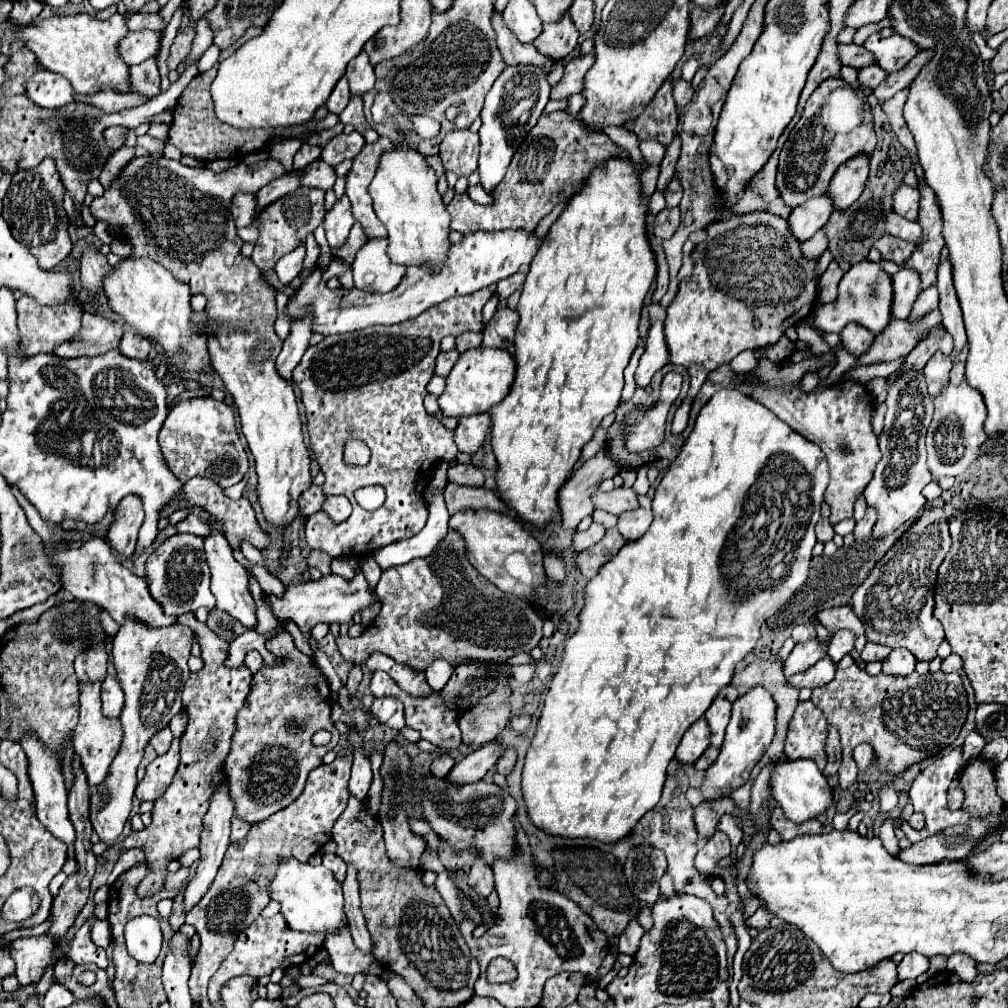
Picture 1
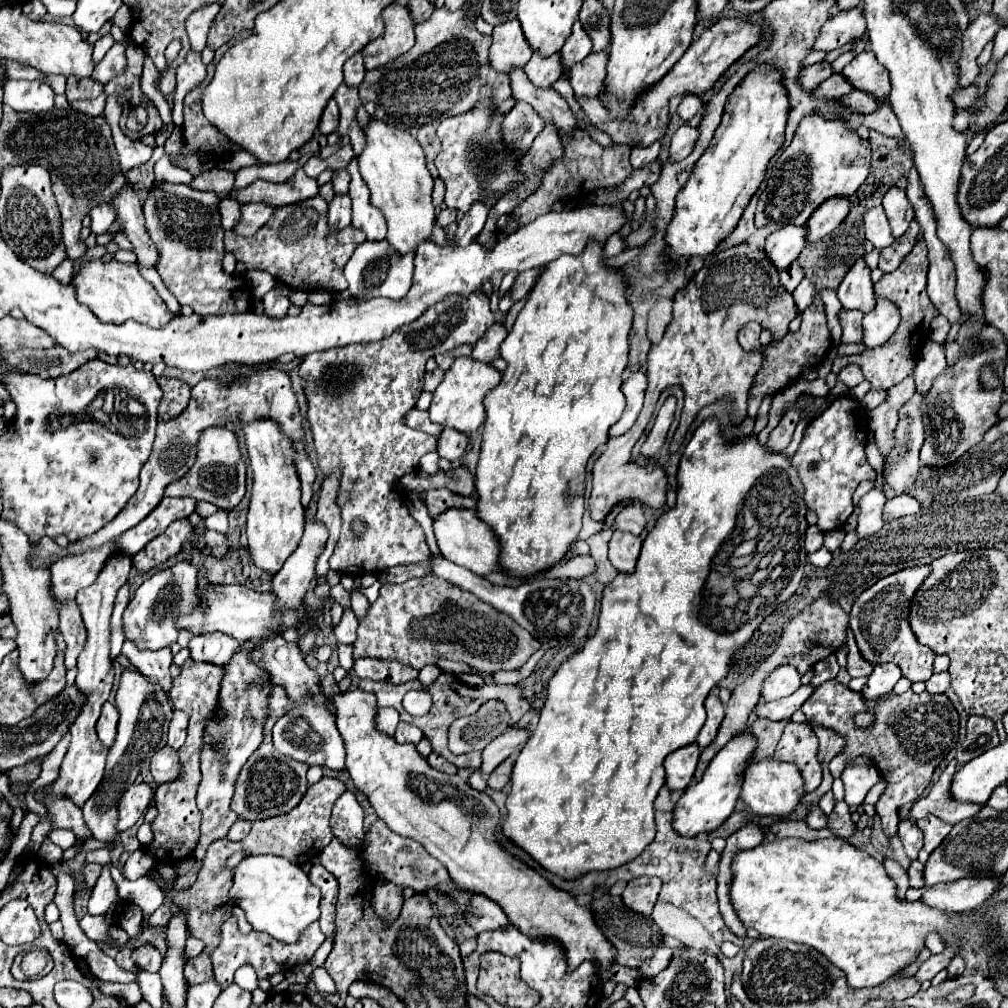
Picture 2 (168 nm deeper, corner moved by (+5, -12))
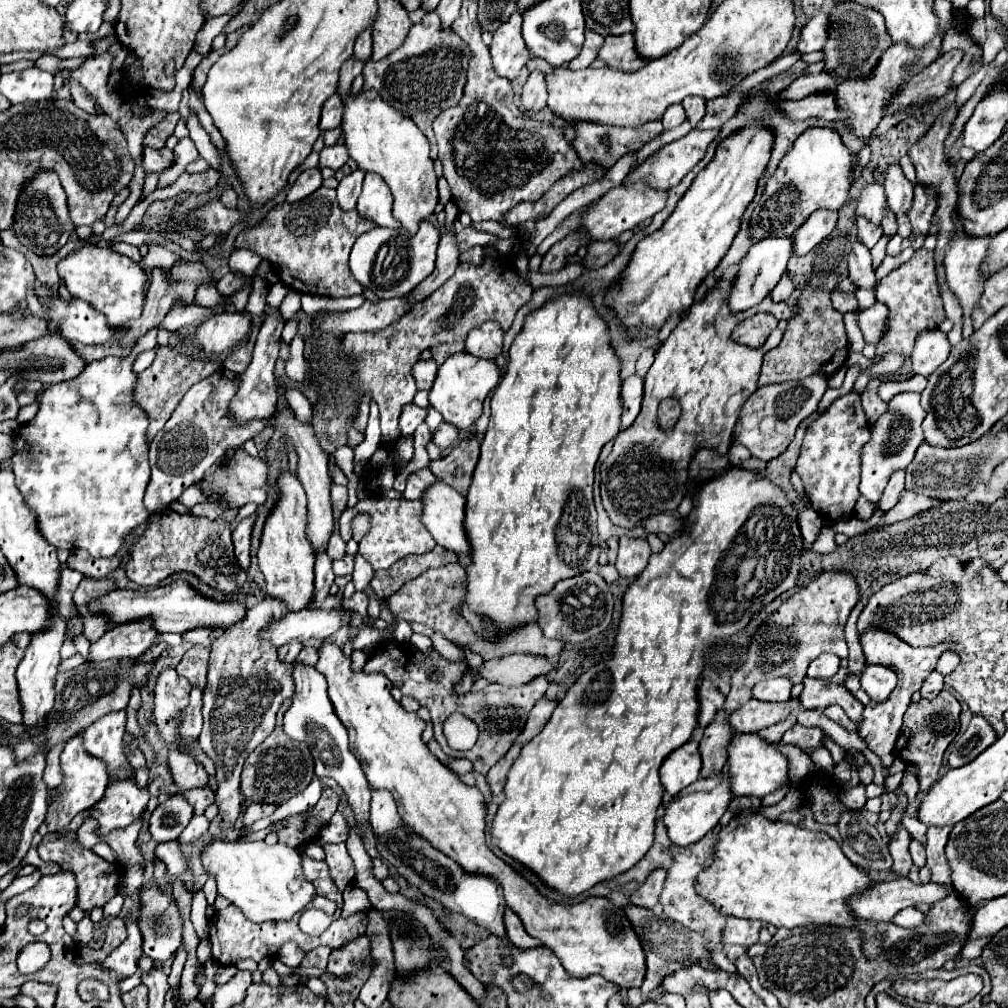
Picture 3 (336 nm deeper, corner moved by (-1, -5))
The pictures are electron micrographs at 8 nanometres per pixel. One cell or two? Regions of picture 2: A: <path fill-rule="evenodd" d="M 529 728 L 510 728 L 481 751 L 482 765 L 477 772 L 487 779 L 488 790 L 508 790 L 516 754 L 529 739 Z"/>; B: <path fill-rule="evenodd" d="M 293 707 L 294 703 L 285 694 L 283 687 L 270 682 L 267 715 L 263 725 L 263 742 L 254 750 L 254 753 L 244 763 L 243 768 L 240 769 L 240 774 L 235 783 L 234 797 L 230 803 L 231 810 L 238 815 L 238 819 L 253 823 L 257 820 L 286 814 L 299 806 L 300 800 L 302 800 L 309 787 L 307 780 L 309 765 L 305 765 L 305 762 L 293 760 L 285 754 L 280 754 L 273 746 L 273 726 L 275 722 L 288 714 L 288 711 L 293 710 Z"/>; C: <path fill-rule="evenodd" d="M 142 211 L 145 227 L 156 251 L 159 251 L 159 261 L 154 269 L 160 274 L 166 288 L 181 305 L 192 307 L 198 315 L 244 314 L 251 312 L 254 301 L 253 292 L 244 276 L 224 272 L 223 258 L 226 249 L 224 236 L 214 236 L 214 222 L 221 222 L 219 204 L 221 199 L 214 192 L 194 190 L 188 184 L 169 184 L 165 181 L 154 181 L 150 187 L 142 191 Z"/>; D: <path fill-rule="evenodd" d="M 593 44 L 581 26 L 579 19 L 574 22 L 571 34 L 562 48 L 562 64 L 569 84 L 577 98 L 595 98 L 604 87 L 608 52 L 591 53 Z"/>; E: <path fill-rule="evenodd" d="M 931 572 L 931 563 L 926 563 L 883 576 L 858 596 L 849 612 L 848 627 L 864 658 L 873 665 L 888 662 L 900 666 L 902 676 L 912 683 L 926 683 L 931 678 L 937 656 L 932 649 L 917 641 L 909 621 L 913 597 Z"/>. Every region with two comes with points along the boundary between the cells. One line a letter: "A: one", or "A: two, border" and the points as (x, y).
A: two, border (515, 756), (509, 756), (505, 759), (486, 778)
B: one
C: one
D: two, border (591, 53), (572, 64), (566, 70)
E: one

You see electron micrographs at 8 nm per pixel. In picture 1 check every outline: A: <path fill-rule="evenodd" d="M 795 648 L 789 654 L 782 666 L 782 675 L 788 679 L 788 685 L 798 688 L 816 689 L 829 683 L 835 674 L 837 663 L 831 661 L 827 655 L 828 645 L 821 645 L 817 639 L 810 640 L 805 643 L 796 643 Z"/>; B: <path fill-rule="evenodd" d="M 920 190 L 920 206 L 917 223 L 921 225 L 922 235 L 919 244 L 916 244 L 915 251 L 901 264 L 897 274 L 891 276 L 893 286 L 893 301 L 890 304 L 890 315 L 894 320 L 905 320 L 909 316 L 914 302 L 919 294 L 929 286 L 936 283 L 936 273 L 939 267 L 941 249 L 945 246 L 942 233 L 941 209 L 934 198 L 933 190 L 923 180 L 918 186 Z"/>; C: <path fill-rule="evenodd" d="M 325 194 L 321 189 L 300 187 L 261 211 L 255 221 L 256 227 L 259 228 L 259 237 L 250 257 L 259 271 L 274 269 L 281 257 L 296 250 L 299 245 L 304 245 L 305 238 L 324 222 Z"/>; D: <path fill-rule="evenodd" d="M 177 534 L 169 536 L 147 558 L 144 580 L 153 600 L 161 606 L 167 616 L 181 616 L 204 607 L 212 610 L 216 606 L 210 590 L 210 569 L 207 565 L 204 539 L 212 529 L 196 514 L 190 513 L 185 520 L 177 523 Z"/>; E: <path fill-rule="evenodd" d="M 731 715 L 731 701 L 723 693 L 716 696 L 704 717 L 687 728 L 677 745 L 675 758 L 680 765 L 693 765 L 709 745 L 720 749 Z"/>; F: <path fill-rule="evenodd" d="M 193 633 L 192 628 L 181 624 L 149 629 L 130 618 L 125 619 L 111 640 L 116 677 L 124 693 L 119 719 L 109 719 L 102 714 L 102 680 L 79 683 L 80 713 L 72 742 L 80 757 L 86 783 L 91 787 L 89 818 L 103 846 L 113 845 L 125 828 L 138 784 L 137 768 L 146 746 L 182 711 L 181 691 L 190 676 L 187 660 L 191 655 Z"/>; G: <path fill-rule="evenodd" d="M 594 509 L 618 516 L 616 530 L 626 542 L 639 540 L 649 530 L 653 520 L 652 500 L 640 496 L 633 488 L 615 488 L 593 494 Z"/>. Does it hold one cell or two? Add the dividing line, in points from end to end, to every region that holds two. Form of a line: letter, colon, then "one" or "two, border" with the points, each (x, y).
A: two, border (826, 655), (802, 672), (797, 672), (787, 678)
B: two, border (901, 267), (906, 266), (917, 272), (919, 287), (922, 290)
C: one
D: two, border (177, 533), (194, 533), (203, 539)
E: two, border (704, 717), (708, 726), (710, 744)
F: two, border (119, 719), (121, 738), (118, 750), (108, 767), (107, 773), (98, 784), (91, 788)
G: two, border (638, 495), (637, 501), (639, 506), (627, 510), (618, 516)

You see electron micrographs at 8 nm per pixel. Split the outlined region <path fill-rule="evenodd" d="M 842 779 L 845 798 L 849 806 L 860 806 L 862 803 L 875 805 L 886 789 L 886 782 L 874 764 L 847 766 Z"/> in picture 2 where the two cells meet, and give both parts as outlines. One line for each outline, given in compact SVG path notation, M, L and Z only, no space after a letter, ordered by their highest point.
M874 764L847 766L840 776L845 790L843 801L848 804L848 807L862 805L870 788L881 778Z
M881 778L870 790L868 791L868 794L866 794L866 798L864 798L865 804L875 805L880 796L884 793L884 790L886 789L886 782L883 778Z

